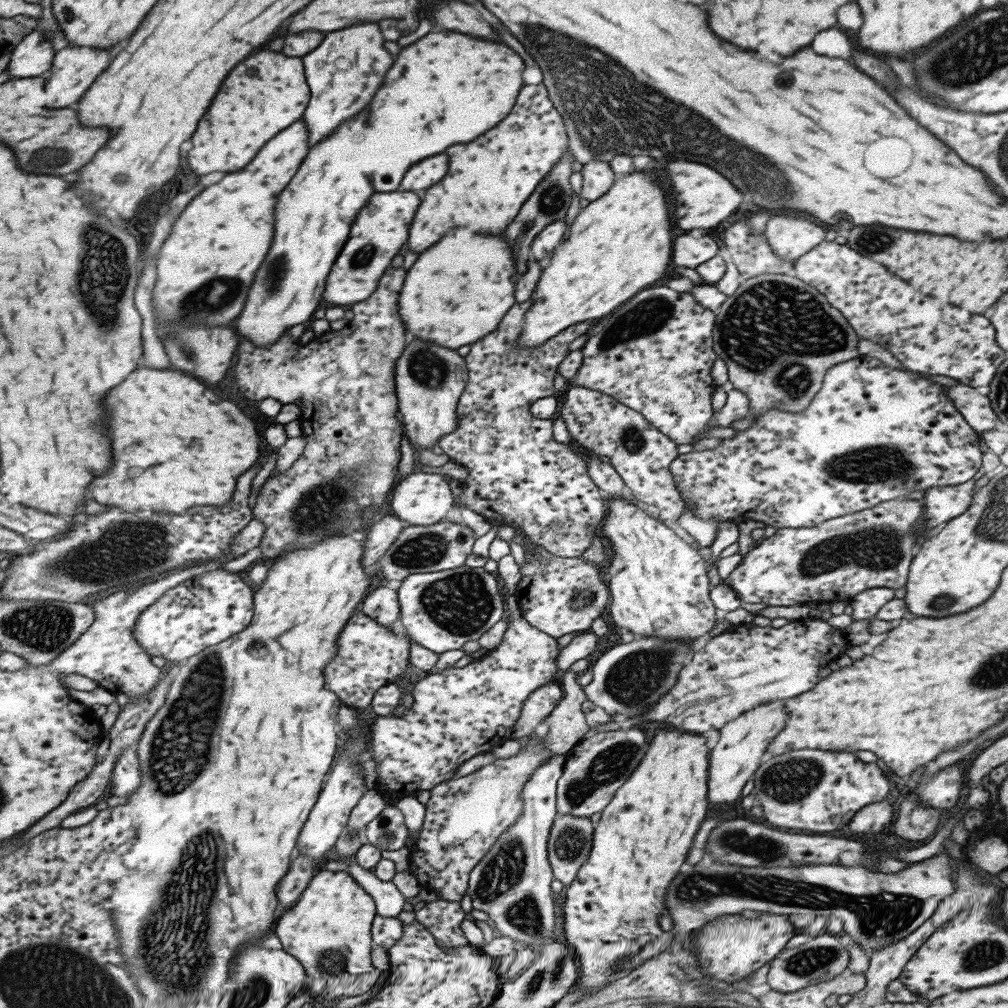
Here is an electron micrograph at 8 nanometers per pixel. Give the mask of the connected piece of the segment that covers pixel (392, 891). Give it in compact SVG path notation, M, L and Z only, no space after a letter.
M347 856L346 863L351 879L373 899L376 915L397 918L404 903L404 896L397 888L391 882L382 882L368 870L359 868L355 856Z

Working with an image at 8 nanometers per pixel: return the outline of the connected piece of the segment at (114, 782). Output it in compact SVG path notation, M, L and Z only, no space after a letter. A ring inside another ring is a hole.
M125 747L120 751L110 775L113 795L126 797L139 786L138 765L136 748Z

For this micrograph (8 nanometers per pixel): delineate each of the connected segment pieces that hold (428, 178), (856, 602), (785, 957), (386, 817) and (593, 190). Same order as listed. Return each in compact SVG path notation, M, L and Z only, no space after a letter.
M445 154L425 158L423 162L411 166L411 170L407 170L407 174L401 180L401 188L403 190L417 190L417 188L425 190L425 188L433 186L435 182L439 182L445 172L447 172L447 156Z
M875 587L863 590L848 598L848 604L853 611L851 620L870 620L875 613L893 598L893 589Z
M825 932L819 936L789 949L778 952L770 961L766 983L779 992L791 992L803 987L823 982L841 973L848 965L848 952L837 935Z
M387 806L376 820L371 820L365 825L362 838L381 851L397 850L405 843L407 834L403 816L393 806Z
M589 161L581 167L581 189L578 196L592 201L605 194L613 184L613 172L605 161Z

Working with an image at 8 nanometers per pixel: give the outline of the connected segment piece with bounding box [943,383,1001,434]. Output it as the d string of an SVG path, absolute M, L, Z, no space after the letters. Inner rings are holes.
M961 385L945 386L946 396L954 402L954 407L959 411L963 420L981 434L985 430L993 430L1001 424L997 415L988 406L986 396L980 396L974 388Z

